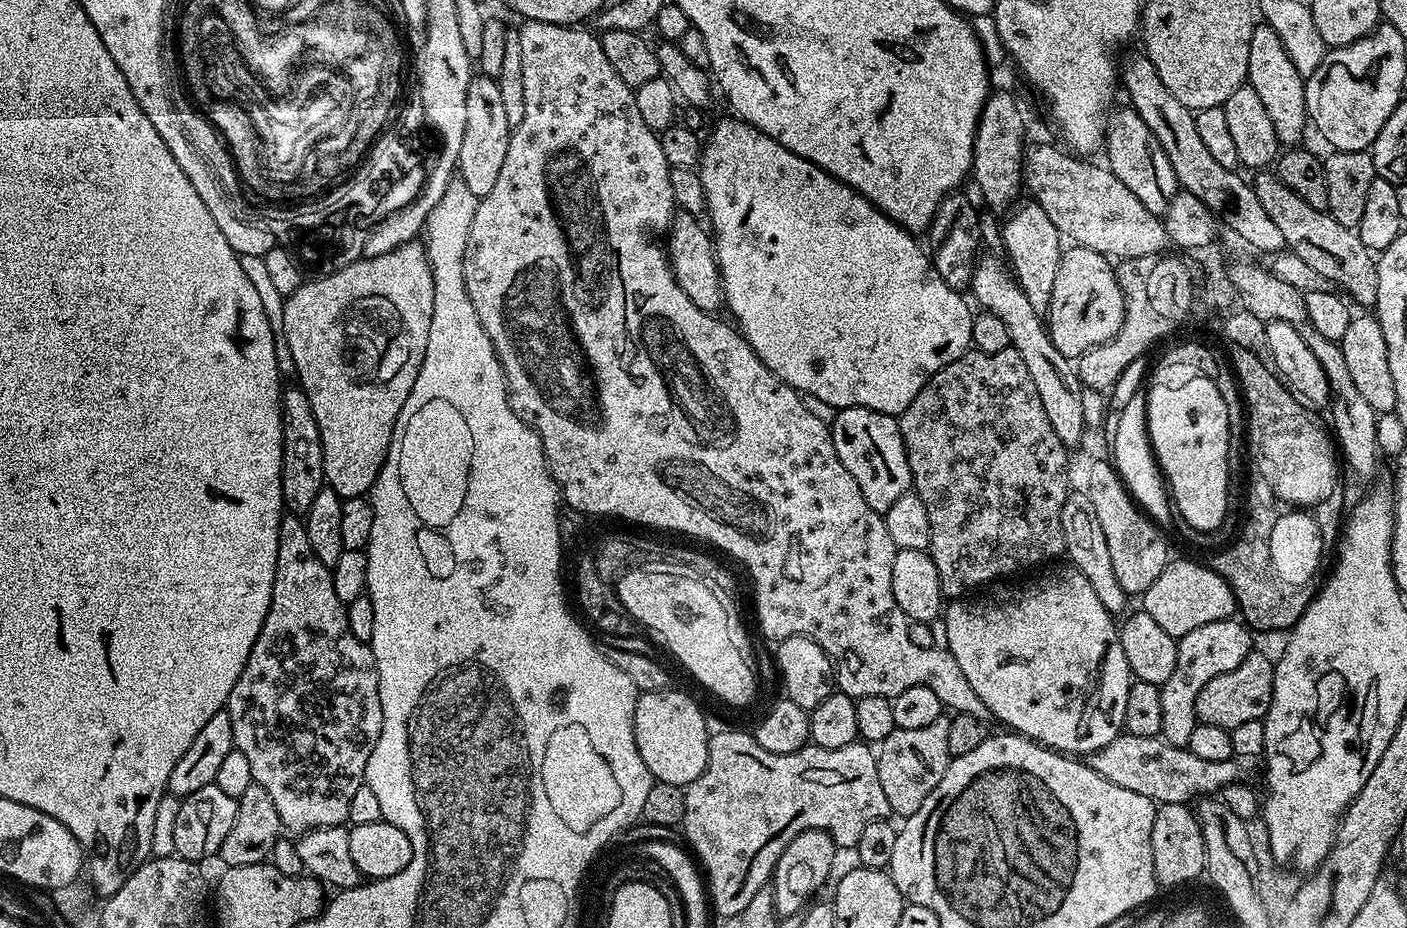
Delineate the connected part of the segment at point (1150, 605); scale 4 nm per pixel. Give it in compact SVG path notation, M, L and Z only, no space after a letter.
M1169 559L1168 564L1154 578L1154 582L1142 594L1142 610L1166 630L1166 634L1177 638L1190 634L1206 622L1227 620L1237 611L1236 599L1230 586L1207 563L1195 564L1192 560Z

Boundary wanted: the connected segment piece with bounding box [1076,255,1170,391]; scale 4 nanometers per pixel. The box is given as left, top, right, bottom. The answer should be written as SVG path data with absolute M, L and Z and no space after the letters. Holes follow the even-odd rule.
M1143 255L1142 258L1124 259L1115 265L1116 281L1119 284L1119 289L1122 290L1127 318L1114 339L1099 344L1098 347L1092 348L1079 357L1076 364L1077 375L1087 389L1088 387L1094 390L1105 389L1105 391L1111 389L1121 372L1137 358L1147 355L1149 353L1147 350L1151 344L1163 334L1166 328L1169 328L1170 322L1168 320L1152 312L1149 305L1142 302L1145 295L1145 284L1148 282L1149 275L1154 272L1156 259L1157 257L1154 255ZM1136 323L1145 326L1144 332L1140 332Z

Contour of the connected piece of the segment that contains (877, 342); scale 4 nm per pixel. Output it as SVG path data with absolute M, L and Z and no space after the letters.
M731 118L732 120L724 120L712 133L709 134L708 140L703 141L702 151L700 154L700 163L698 165L698 173L702 186L705 190L705 202L707 204L706 220L710 225L711 235L714 237L716 246L716 264L720 268L720 284L724 287L724 302L727 311L732 311L731 319L734 321L735 327L741 336L746 338L746 342L754 350L754 354L758 354L758 358L767 368L778 378L782 378L782 382L790 385L794 391L804 396L813 396L814 398L822 398L822 402L826 402L831 408L837 410L842 408L869 408L870 410L878 410L887 416L899 418L906 410L906 406L910 406L910 402L914 402L914 398L918 398L918 390L922 390L922 386L926 386L926 382L934 374L938 374L938 370L942 370L945 364L954 362L959 356L963 356L969 351L972 342L972 317L973 309L968 309L969 301L963 300L961 293L957 289L951 288L950 285L942 278L942 274L938 274L936 265L933 264L931 255L919 244L917 237L909 232L907 228L903 228L901 224L895 222L885 214L879 212L866 197L855 192L850 186L843 184L838 178L834 178L826 170L822 170L818 166L814 166L814 162L810 162L806 158L802 158L798 154L794 154L790 150L786 150L786 146L782 146L778 142L774 142L774 138L770 138L766 134L762 134L757 128L751 128L749 124L745 124L739 118Z

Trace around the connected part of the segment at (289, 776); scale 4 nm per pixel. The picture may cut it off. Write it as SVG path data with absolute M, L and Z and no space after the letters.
M286 514L280 519L278 562L266 622L254 642L254 650L250 650L250 658L238 682L234 682L234 690L230 690L226 710L230 714L230 726L234 730L235 751L246 754L246 759L250 761L253 784L262 786L262 790L266 790L266 794L274 798L274 810L278 810L280 823L287 831L289 828L290 831L296 832L295 834L303 834L312 832L315 828L338 828L347 821L350 814L350 798L354 798L358 786L364 783L366 762L370 762L370 754L378 742L378 734L382 734L382 698L378 694L378 670L371 647L365 641L354 638L354 634L350 634L348 610L338 598L338 593L334 591L332 569L318 562L318 554L314 554L314 549L310 546L310 537L306 535L306 526L299 515Z

